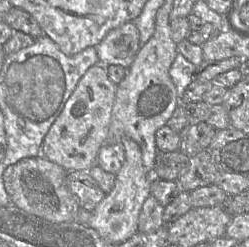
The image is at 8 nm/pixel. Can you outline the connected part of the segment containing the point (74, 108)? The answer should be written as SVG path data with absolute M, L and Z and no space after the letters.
M98 62L85 72L44 137L41 155L67 172L88 171L96 164L98 152L106 142L117 87L110 80L106 67Z

